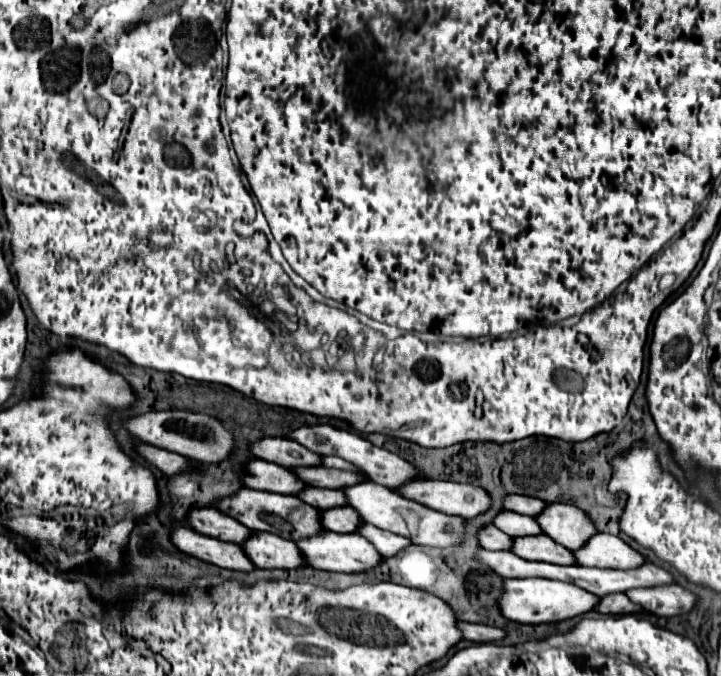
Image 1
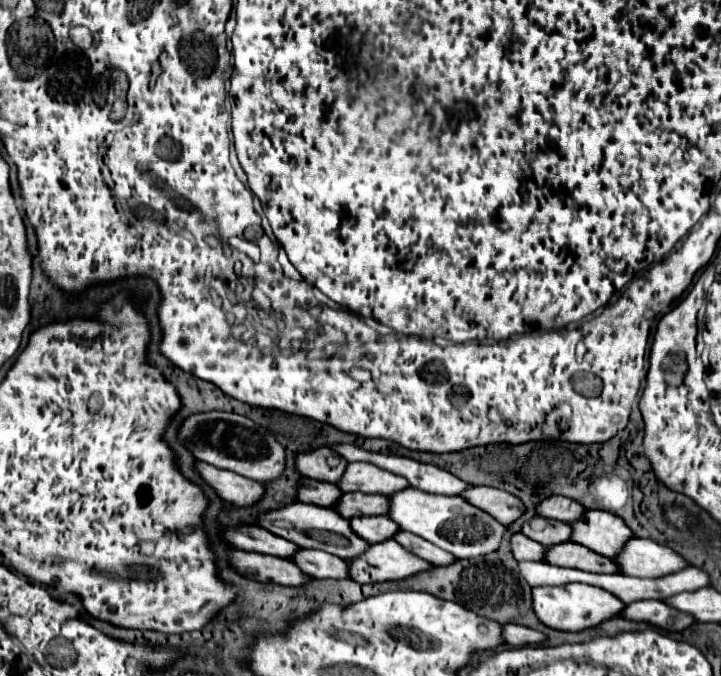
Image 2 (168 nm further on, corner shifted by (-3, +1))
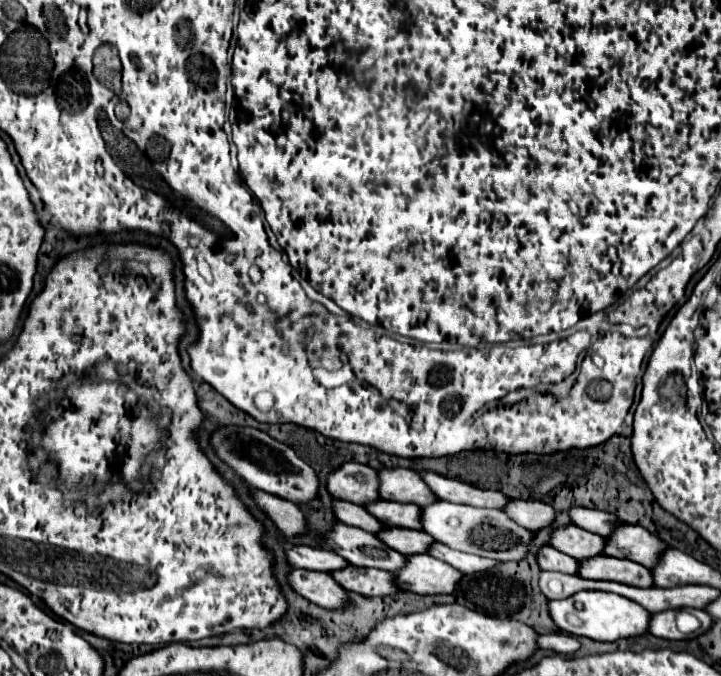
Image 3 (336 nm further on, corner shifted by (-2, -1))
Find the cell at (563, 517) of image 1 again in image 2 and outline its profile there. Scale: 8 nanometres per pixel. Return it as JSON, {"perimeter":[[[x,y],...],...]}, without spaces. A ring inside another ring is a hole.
{"perimeter":[[[587,511],[581,521],[571,525],[575,543],[605,557],[619,553],[621,545],[633,537],[633,531],[625,525],[625,521],[607,511]]]}

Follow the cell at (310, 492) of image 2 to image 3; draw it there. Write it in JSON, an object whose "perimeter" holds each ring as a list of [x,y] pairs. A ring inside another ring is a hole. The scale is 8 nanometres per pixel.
{"perimeter":[[[332,499],[332,511],[334,511],[338,521],[344,521],[346,525],[352,525],[352,527],[360,527],[364,531],[376,533],[376,531],[380,531],[384,527],[378,519],[368,515],[368,511],[364,511],[364,507],[354,505],[354,503]]]}

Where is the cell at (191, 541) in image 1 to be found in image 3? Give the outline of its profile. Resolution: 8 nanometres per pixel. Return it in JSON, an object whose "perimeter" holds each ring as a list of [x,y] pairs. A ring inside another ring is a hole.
{"perimeter":[[[290,569],[288,585],[304,599],[320,607],[340,607],[344,603],[344,589],[328,575],[308,569]]]}

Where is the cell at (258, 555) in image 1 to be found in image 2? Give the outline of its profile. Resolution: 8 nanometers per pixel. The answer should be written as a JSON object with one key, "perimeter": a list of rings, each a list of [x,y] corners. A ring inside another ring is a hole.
{"perimeter":[[[301,549],[291,557],[293,563],[297,563],[307,575],[317,579],[351,579],[349,577],[349,565],[345,565],[345,559],[321,553],[315,549]]]}

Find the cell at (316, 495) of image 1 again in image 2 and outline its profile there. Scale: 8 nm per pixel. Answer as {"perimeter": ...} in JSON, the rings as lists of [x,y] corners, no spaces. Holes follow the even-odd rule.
{"perimeter":[[[343,493],[343,497],[335,505],[335,511],[345,519],[365,515],[385,515],[385,509],[389,509],[389,501],[385,501],[385,495],[367,495],[367,493]]]}

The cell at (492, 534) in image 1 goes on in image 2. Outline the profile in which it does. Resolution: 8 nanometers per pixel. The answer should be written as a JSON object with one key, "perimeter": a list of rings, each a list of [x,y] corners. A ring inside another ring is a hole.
{"perimeter":[[[517,533],[511,539],[511,551],[517,561],[545,561],[547,547],[525,537],[523,533]]]}

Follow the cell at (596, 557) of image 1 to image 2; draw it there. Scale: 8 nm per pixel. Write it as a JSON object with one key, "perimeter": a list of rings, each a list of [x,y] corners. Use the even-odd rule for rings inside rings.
{"perimeter":[[[631,539],[621,551],[621,555],[615,557],[615,563],[621,567],[623,573],[633,575],[633,577],[663,577],[665,573],[677,573],[677,569],[689,567],[689,563],[679,553],[651,539]]]}

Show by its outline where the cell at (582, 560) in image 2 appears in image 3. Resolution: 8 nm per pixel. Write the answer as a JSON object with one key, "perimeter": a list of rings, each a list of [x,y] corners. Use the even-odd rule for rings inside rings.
{"perimeter":[[[596,555],[592,559],[578,561],[578,575],[584,579],[604,579],[604,581],[620,581],[634,587],[652,585],[650,571],[640,563],[632,563],[628,559],[616,559],[606,555]]]}

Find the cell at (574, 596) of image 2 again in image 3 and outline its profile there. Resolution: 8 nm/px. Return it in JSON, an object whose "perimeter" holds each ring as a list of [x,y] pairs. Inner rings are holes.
{"perimeter":[[[580,591],[572,597],[548,601],[548,613],[558,629],[570,635],[582,635],[596,641],[616,641],[622,637],[634,637],[648,631],[648,611],[626,597],[604,591]]]}

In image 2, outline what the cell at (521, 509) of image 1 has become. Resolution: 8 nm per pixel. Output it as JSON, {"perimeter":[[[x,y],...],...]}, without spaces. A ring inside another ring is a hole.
{"perimeter":[[[555,495],[555,497],[549,497],[543,503],[539,503],[537,511],[539,511],[541,517],[565,521],[565,523],[573,523],[573,521],[579,521],[581,513],[585,513],[587,509],[581,503],[577,503],[577,501],[569,499],[569,497]]]}

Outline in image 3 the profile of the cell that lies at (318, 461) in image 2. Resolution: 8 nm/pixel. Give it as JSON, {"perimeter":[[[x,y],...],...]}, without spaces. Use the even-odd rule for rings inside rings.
{"perimeter":[[[342,463],[338,469],[328,473],[326,487],[332,497],[344,499],[356,505],[376,501],[376,469],[362,463]]]}

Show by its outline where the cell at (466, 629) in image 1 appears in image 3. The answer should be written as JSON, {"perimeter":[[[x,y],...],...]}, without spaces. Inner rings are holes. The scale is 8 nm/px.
{"perimeter":[[[548,633],[548,635],[538,635],[536,643],[540,649],[552,649],[556,653],[574,653],[580,643],[574,635],[568,633]]]}

